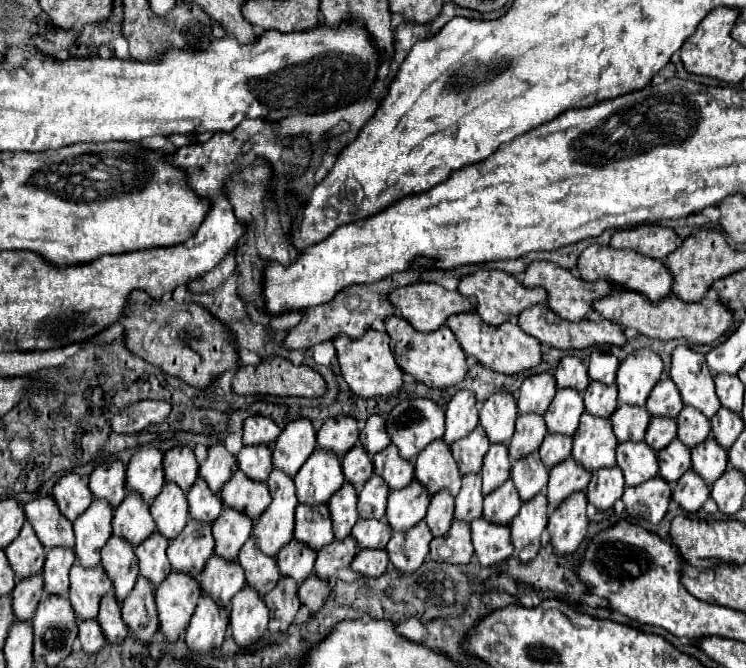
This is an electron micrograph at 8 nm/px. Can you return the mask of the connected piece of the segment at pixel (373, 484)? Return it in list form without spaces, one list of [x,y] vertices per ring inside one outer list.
[[[372,474],[372,478],[362,486],[360,496],[358,496],[360,518],[382,520],[386,516],[388,494],[390,494],[388,484],[378,474]]]

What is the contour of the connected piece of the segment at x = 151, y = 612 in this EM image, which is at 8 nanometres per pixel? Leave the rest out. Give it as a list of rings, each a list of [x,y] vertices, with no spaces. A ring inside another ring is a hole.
[[[138,576],[134,590],[122,602],[122,614],[124,614],[126,626],[134,634],[138,634],[142,642],[148,642],[152,634],[158,630],[160,622],[158,622],[158,610],[154,604],[154,584],[148,578]]]

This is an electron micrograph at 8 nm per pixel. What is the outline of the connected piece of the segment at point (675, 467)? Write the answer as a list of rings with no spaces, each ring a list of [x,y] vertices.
[[[676,438],[658,452],[658,462],[660,462],[660,476],[666,482],[676,484],[676,480],[690,468],[690,448]]]

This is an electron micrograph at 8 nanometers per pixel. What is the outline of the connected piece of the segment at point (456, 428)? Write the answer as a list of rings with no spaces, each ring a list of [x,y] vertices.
[[[458,390],[446,408],[444,442],[452,444],[456,438],[468,436],[478,426],[476,396],[472,390]]]

